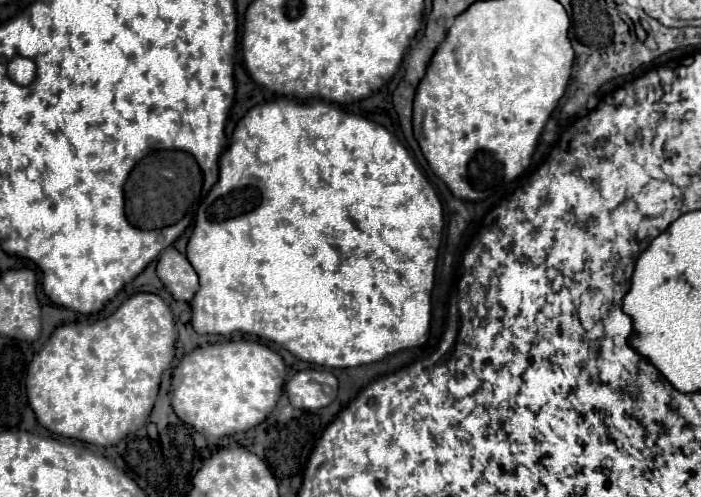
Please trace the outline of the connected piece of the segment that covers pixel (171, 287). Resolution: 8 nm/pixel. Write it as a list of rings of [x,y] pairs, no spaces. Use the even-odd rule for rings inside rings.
[[[168,247],[160,255],[156,265],[156,275],[176,301],[192,301],[194,293],[198,291],[196,271],[192,269],[190,261],[174,247]]]

